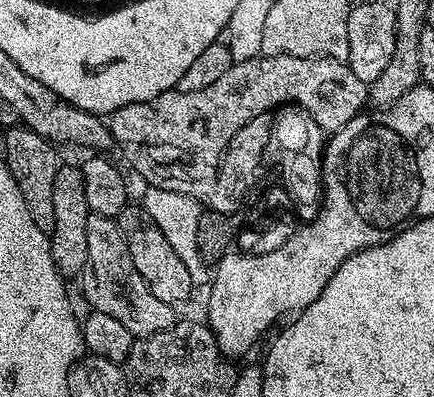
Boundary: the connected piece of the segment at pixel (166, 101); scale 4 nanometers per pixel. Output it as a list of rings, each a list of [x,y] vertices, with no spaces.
[[[266,55],[234,62],[233,67],[227,69],[227,73],[223,73],[223,77],[219,77],[219,81],[215,81],[207,89],[194,91],[174,89],[151,101],[139,101],[127,105],[108,116],[107,123],[122,157],[133,166],[135,174],[142,175],[146,179],[144,182],[148,186],[183,193],[196,199],[210,211],[220,211],[224,215],[232,216],[233,213],[229,209],[230,201],[216,196],[214,191],[211,191],[213,185],[205,183],[205,179],[211,179],[213,170],[216,170],[217,157],[221,154],[221,150],[226,148],[226,139],[229,139],[237,127],[247,119],[251,119],[252,115],[257,115],[258,111],[277,109],[282,104],[297,104],[307,113],[311,113],[311,117],[323,132],[332,133],[343,129],[347,121],[362,114],[366,103],[367,85],[359,81],[359,77],[355,77],[348,62],[328,57],[304,59],[294,55]]]

